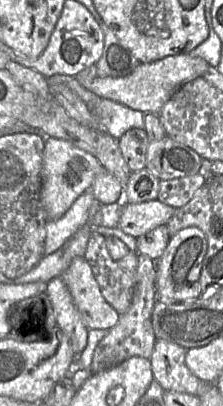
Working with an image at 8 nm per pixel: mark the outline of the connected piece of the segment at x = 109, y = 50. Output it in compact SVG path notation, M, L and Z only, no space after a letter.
M94 17L104 35L104 47L99 60L95 63L97 77L124 77L129 75L140 62L123 47L113 31L103 19Z

